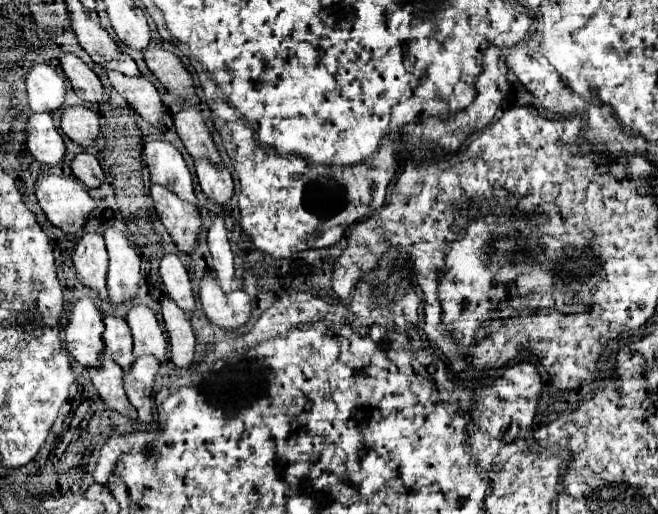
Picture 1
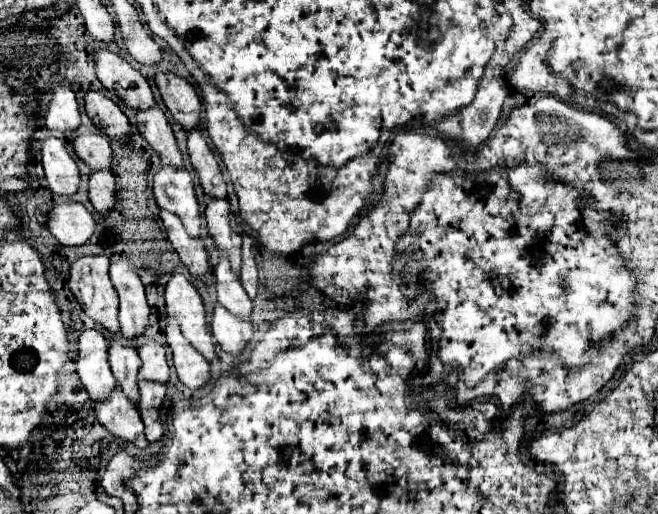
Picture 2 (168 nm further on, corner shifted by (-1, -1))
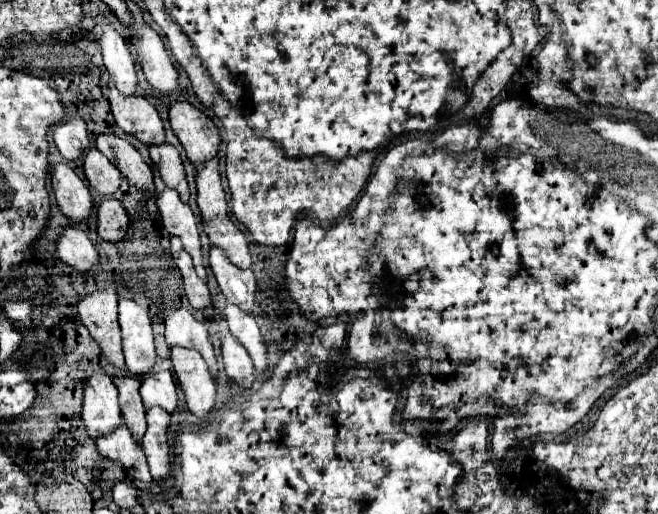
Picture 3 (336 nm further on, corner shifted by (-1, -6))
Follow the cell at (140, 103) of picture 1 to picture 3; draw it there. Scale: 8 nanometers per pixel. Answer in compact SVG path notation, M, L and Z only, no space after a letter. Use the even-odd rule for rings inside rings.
M169 142L165 144L151 144L149 146L149 156L155 162L163 182L175 190L179 190L183 202L189 200L189 186L187 186L187 178L185 178L185 170L183 170L183 162L181 156L177 152L177 148Z

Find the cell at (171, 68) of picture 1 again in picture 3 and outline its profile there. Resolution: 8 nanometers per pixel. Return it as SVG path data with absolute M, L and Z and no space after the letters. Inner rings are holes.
M171 102L169 104L169 122L183 144L187 158L199 168L203 160L213 158L219 148L219 134L215 124L207 114L195 108L191 102Z

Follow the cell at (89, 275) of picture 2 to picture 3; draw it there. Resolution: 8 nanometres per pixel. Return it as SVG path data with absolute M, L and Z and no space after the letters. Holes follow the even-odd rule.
M111 286L87 294L79 304L79 318L83 326L101 346L103 354L117 368L125 368L121 350L121 330L117 322L117 292Z

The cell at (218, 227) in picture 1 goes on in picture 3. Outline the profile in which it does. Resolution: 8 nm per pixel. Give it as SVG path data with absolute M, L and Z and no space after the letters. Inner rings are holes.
M227 302L223 312L225 312L225 320L231 334L247 348L247 352L251 354L255 362L255 370L263 372L267 368L267 348L265 348L265 342L261 338L261 332L257 328L253 314L241 310L239 306L231 302Z

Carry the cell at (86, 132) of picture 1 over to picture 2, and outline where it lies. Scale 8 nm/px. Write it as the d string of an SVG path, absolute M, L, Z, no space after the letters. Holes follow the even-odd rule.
M93 133L79 135L75 139L75 153L81 161L85 161L89 165L89 169L93 173L111 167L113 151L111 151L111 145L105 135L93 135Z

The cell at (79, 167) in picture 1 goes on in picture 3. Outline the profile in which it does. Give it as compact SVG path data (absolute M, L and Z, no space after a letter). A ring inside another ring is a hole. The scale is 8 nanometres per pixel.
M103 196L97 208L97 234L107 242L123 240L129 226L129 216L115 196Z

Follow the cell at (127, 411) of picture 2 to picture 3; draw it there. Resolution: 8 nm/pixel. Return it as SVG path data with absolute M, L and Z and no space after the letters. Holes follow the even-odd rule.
M119 424L113 432L103 434L95 440L99 454L115 460L117 464L121 464L133 478L143 480L143 482L151 482L151 474L149 474L149 466L143 454L143 448L135 442L135 436L131 434L131 430L125 424Z

